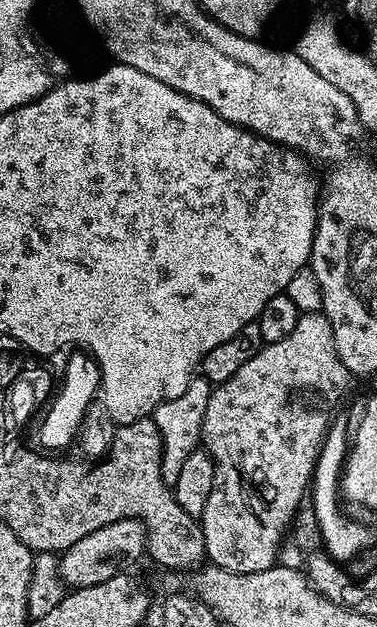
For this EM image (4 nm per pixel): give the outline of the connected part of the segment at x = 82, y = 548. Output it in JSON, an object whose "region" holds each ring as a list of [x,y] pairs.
{"region":[[[127,518],[114,524],[106,524],[106,528],[98,528],[98,532],[90,532],[78,540],[78,544],[70,544],[68,550],[63,551],[58,558],[58,573],[63,580],[65,587],[72,590],[90,588],[94,584],[102,584],[102,580],[110,580],[110,576],[118,576],[125,573],[136,561],[146,554],[148,545],[148,533],[144,531],[144,525],[137,518]]]}

